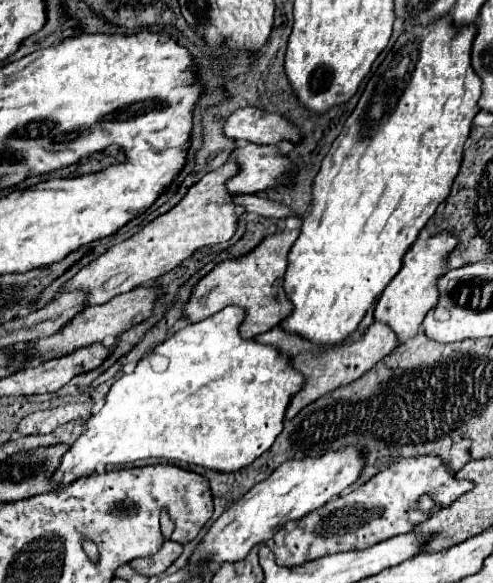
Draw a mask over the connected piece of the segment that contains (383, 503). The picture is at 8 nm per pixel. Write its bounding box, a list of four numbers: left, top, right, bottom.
[265,455,473,567]

